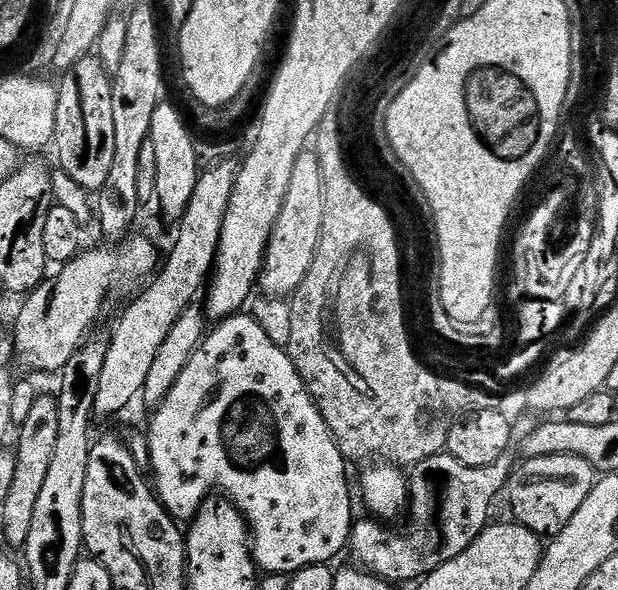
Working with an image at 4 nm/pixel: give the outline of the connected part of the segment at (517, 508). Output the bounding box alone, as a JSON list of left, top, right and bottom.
[506,455,598,529]

